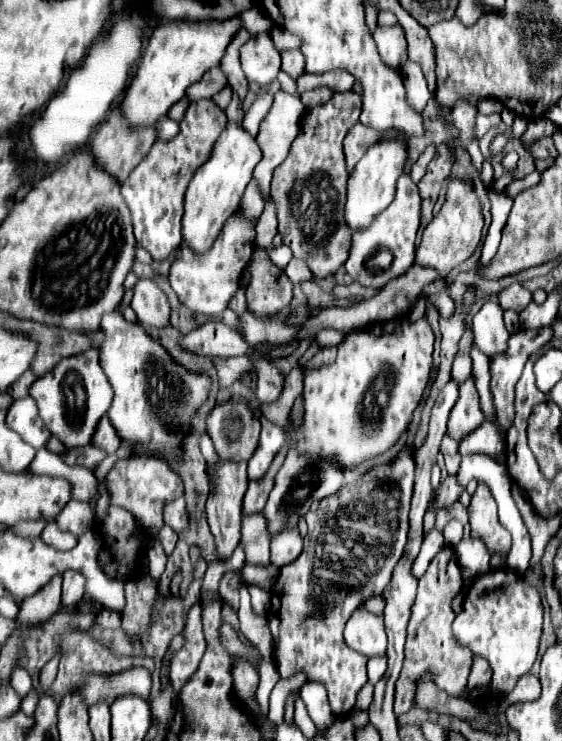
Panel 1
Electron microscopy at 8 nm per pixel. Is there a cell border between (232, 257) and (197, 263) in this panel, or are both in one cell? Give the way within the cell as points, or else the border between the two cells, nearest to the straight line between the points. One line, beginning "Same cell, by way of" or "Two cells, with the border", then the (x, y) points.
Same cell, by way of (223, 274)

